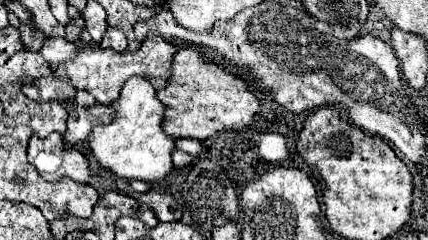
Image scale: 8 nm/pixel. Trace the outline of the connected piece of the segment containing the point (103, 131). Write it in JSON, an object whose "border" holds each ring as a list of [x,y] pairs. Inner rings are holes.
{"border":[[[131,77],[121,89],[121,97],[117,101],[117,119],[113,121],[113,125],[95,127],[87,143],[99,165],[113,177],[121,177],[127,181],[139,179],[149,185],[157,185],[165,181],[167,175],[171,175],[171,153],[175,151],[175,139],[167,137],[161,127],[163,119],[165,107],[157,99],[157,91],[151,87],[151,83],[147,83],[147,79]]]}

